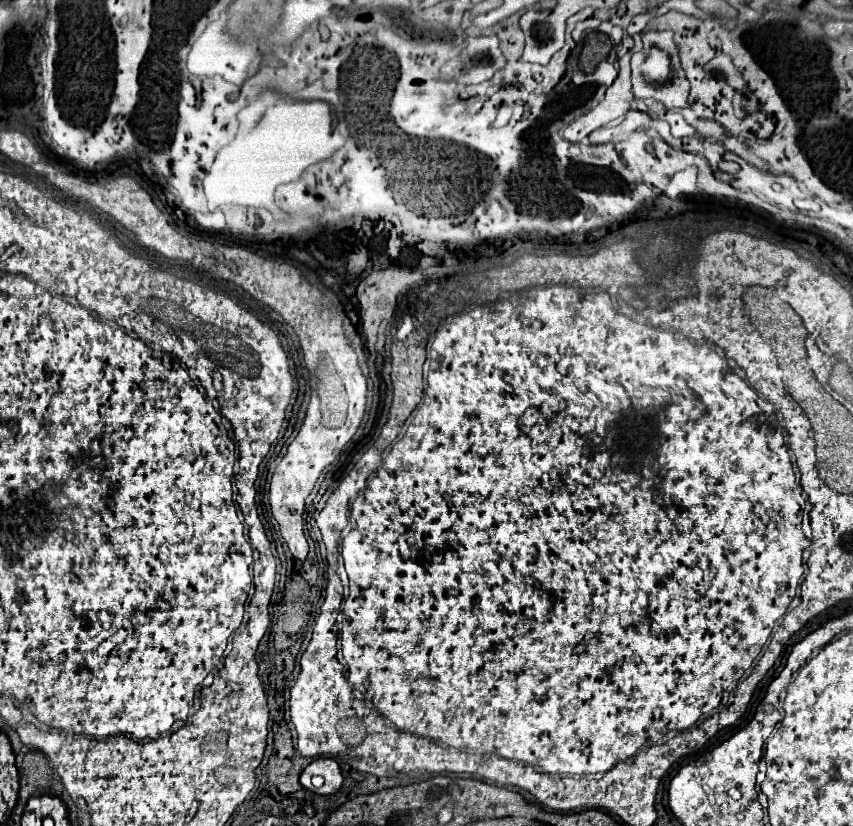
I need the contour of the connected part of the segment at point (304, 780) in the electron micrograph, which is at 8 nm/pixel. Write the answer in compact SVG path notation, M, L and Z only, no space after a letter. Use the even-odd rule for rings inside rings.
M322 757L322 759L314 759L308 767L304 767L304 771L300 773L300 785L304 785L304 789L318 793L318 795L332 795L342 787L342 771L338 767L338 763L330 757ZM314 775L322 775L324 777L324 785L320 789L312 787L310 779Z

